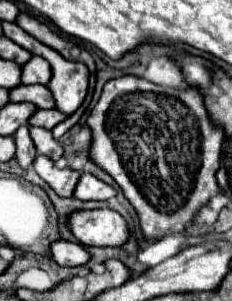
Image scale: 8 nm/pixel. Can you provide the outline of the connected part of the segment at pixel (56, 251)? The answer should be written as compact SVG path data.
M56 240L50 244L52 260L60 266L82 266L88 262L88 252L78 242L68 240Z

